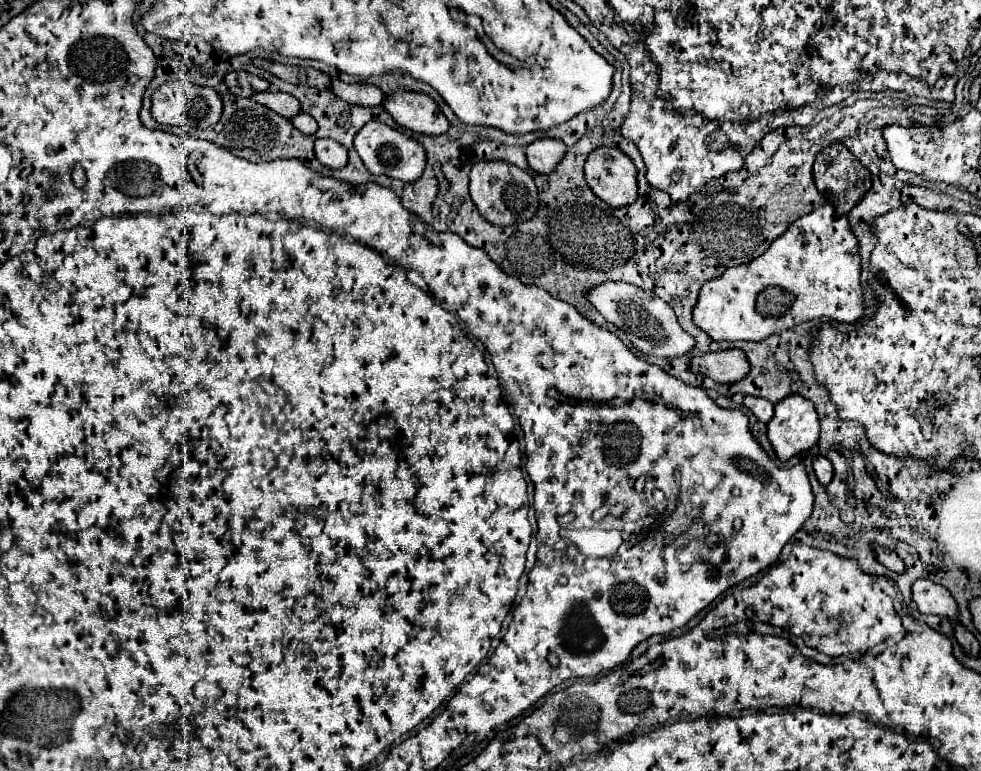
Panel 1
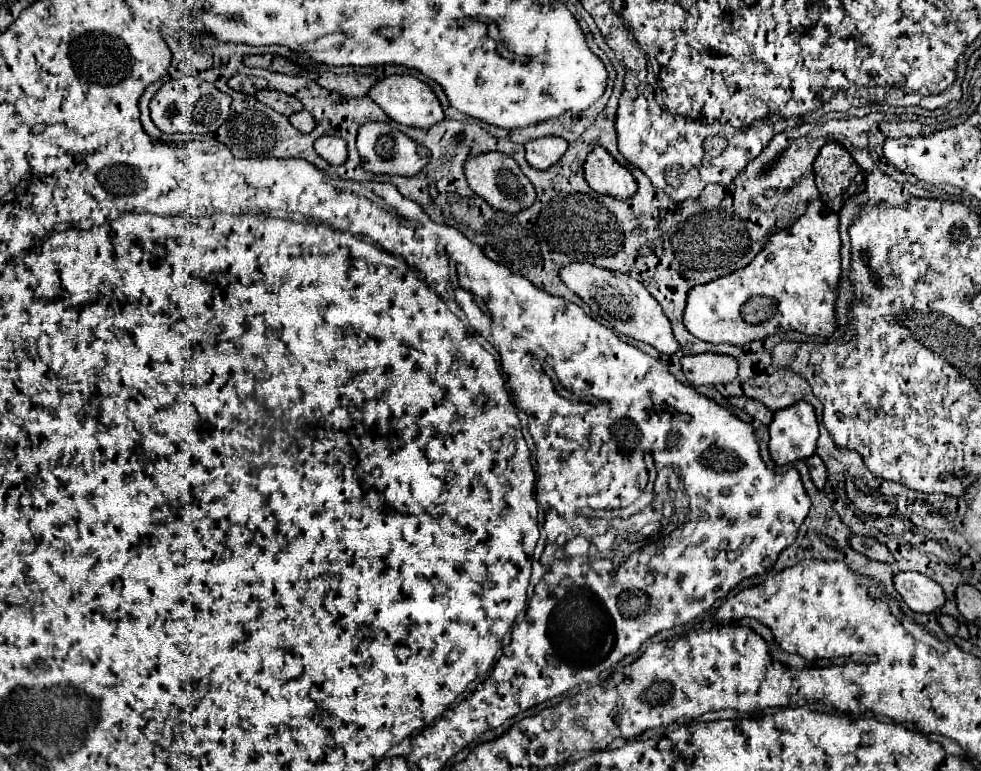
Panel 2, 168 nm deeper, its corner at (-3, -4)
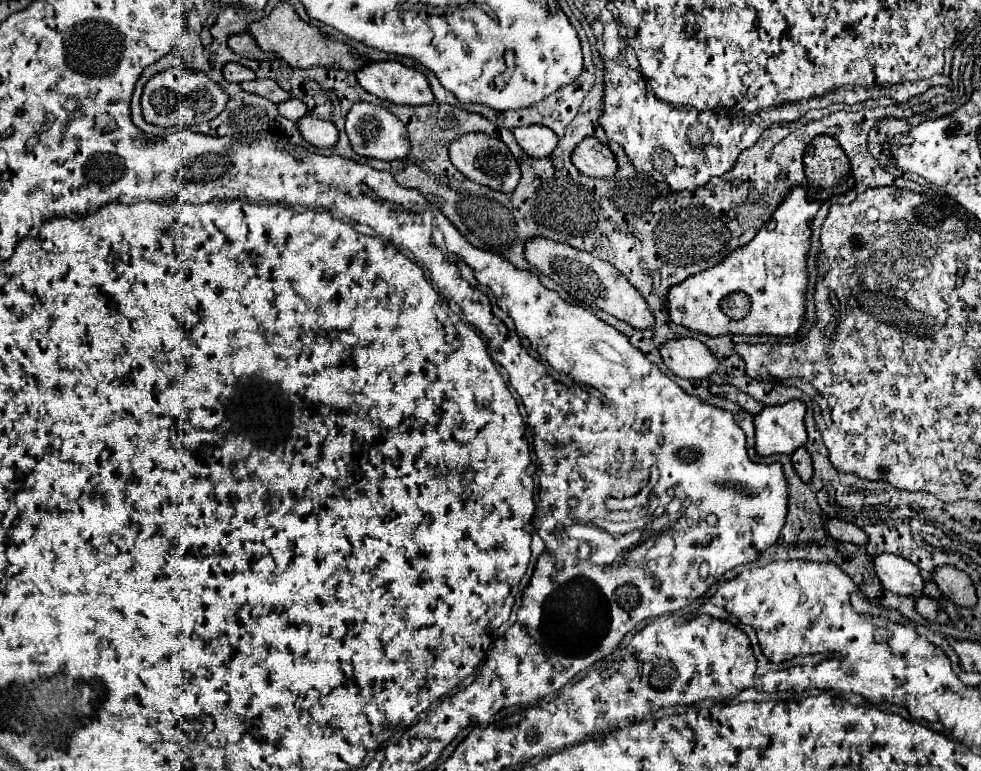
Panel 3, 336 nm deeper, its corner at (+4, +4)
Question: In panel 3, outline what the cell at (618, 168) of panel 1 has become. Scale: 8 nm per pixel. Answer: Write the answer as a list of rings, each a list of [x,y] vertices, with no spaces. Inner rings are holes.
[[[584,138],[572,152],[574,166],[588,178],[614,178],[616,156],[598,138]]]

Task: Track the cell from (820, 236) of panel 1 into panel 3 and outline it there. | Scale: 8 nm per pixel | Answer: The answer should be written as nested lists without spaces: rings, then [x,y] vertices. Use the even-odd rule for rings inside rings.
[[[796,186],[784,198],[778,210],[772,214],[770,222],[760,228],[754,240],[734,250],[726,260],[722,260],[714,268],[688,276],[684,282],[670,288],[668,292],[670,320],[678,326],[684,326],[692,332],[700,332],[706,336],[722,336],[722,334],[794,336],[804,326],[804,316],[806,316],[806,286],[808,286],[806,256],[810,250],[810,238],[812,238],[810,224],[818,208],[820,208],[820,202],[810,200],[808,192],[802,186]]]

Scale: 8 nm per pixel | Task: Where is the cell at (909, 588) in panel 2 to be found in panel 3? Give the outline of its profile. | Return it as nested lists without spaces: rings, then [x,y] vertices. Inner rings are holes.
[[[880,554],[874,560],[876,574],[882,586],[900,596],[920,598],[924,592],[924,578],[920,576],[920,568],[910,560],[904,560],[894,554]]]

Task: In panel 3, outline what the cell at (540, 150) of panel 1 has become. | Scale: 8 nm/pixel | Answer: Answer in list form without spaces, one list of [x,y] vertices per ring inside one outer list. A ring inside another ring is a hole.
[[[540,124],[516,128],[514,138],[530,158],[546,158],[554,152],[558,144],[558,136],[550,128]]]

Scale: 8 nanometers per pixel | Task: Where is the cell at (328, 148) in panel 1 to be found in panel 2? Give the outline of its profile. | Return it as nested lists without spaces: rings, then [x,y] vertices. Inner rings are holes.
[[[321,136],[315,140],[315,152],[329,164],[343,164],[347,160],[347,144],[339,136]]]

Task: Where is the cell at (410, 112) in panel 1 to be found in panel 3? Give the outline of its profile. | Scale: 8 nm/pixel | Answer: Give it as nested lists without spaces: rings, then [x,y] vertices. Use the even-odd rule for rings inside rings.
[[[392,60],[372,62],[372,64],[364,66],[364,68],[360,68],[356,72],[356,78],[358,78],[360,86],[366,92],[378,96],[380,100],[388,100],[392,104],[398,104],[398,106],[424,106],[424,104],[434,102],[434,94],[432,94],[430,86],[428,86],[426,76],[422,72],[414,70],[414,68],[402,66],[400,62],[392,62]]]

